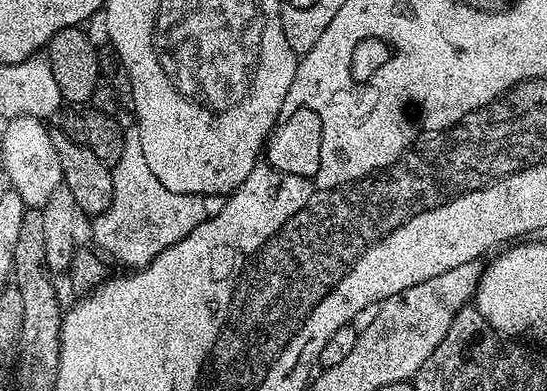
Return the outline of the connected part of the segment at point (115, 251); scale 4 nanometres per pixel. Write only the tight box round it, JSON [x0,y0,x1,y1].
[91,128,209,269]

